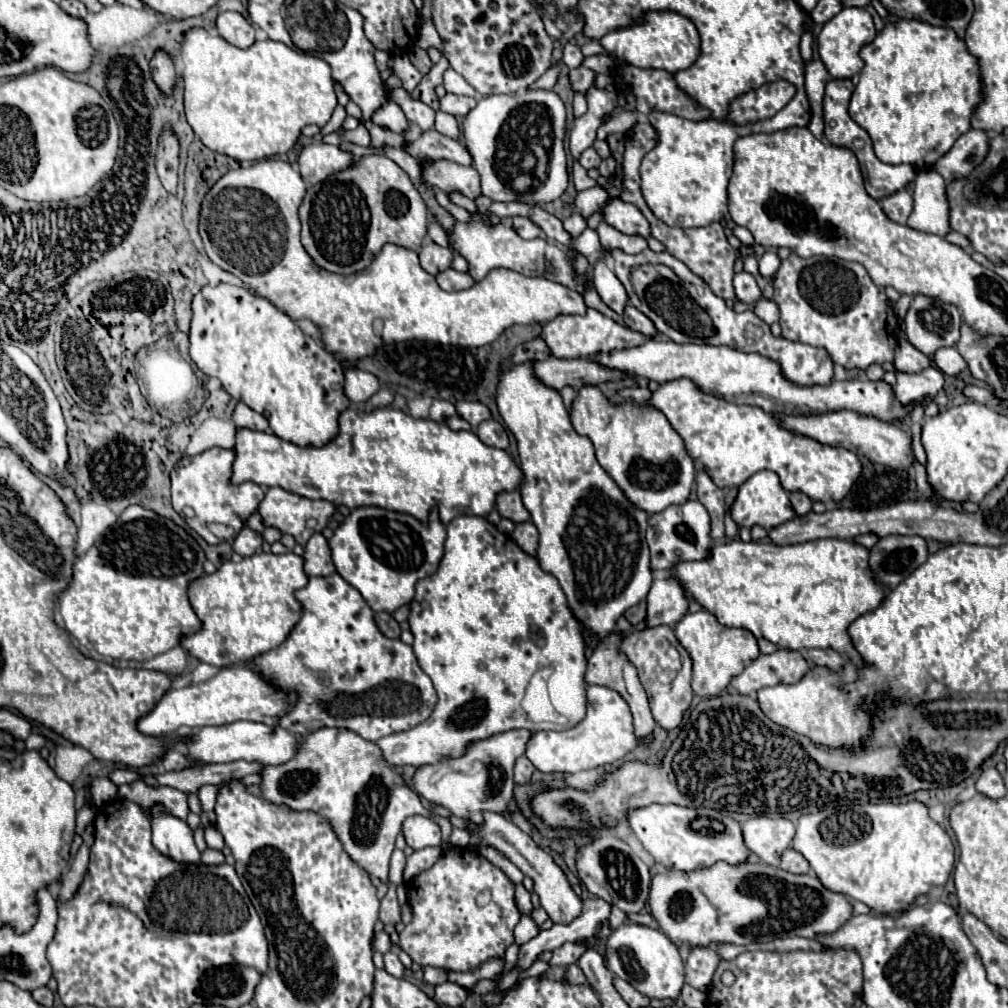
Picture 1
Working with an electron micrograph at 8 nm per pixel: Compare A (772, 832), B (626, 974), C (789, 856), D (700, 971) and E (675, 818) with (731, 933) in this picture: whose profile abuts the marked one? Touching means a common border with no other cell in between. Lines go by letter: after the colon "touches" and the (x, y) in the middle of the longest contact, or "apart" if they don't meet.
A: touches (772, 865)
B: touches (666, 935)
C: touches (793, 873)
D: touches (702, 946)
E: touches (708, 866)

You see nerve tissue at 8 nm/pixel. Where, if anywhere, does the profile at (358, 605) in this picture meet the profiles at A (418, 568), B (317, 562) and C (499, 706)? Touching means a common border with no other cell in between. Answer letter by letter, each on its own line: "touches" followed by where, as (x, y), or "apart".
A: touches (357, 591)
B: touches (322, 576)
C: touches (434, 705)

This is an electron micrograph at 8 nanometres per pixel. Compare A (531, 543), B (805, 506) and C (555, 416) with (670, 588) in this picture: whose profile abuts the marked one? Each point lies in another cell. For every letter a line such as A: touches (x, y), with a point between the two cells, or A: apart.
A: apart
B: apart
C: touches (649, 589)

